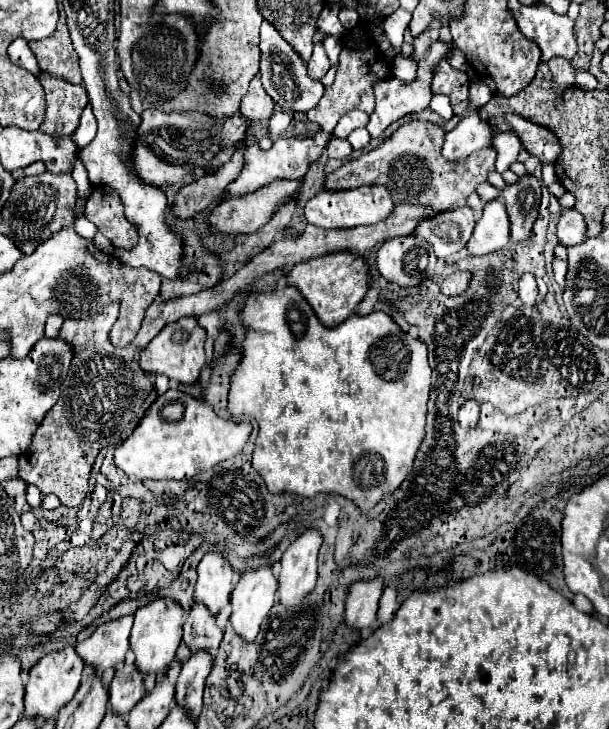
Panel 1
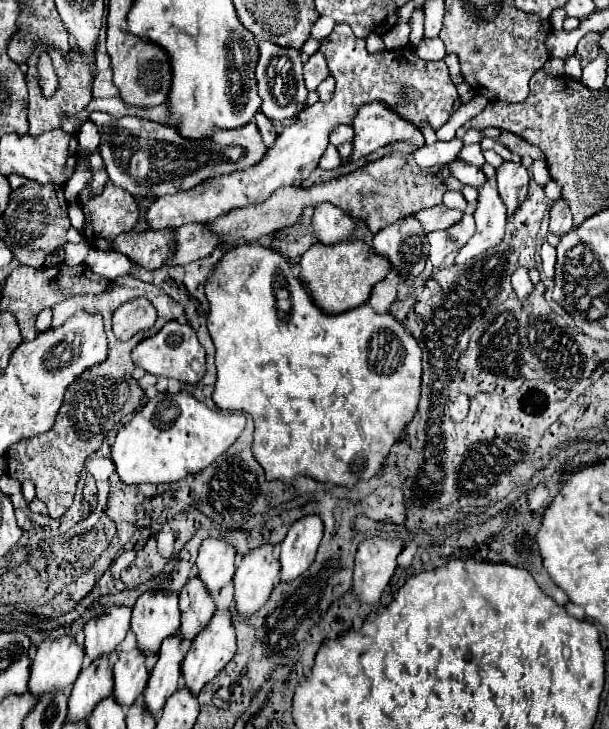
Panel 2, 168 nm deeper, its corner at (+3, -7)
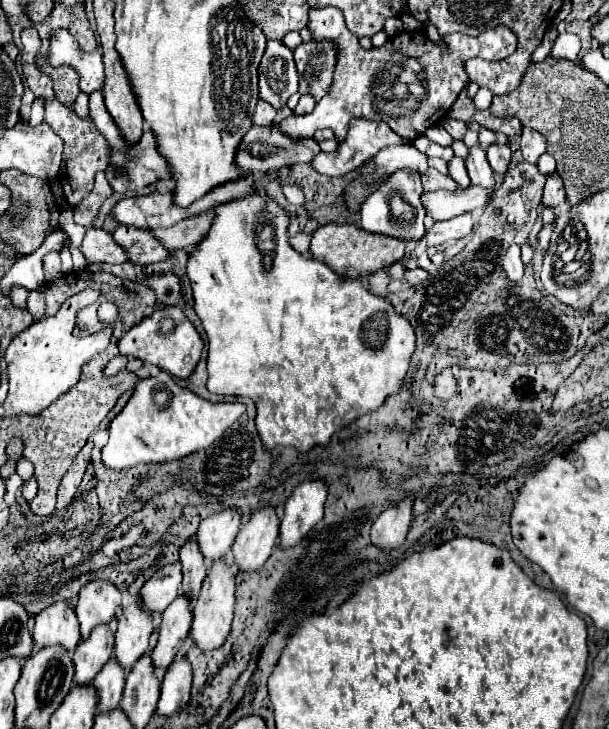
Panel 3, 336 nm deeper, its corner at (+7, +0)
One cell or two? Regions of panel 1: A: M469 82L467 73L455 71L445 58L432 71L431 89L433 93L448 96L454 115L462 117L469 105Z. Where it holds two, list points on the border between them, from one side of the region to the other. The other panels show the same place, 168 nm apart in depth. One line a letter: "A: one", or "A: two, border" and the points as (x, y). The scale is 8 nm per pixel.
A: one

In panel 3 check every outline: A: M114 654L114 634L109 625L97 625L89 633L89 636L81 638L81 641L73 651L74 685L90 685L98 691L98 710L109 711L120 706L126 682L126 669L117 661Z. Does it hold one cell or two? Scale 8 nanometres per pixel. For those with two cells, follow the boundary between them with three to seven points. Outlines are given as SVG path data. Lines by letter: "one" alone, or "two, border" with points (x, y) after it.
A: two, border (113, 655), (94, 675), (92, 683)

